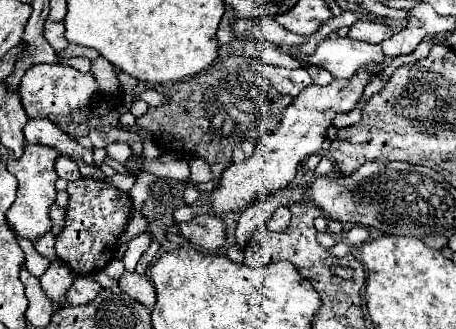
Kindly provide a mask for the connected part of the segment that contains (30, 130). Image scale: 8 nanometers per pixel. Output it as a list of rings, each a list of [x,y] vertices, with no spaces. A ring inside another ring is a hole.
[[[30,118],[24,126],[24,138],[28,144],[46,144],[56,148],[60,154],[66,154],[74,160],[82,160],[86,164],[94,164],[92,160],[92,150],[76,144],[74,138],[64,134],[54,122],[48,118]]]

